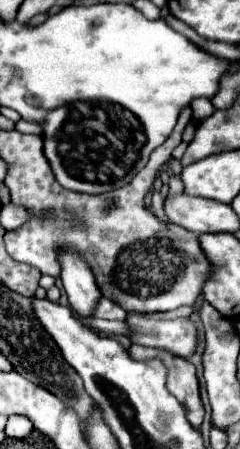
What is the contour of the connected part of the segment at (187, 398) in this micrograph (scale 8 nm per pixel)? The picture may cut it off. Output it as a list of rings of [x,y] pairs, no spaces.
[[[130,346],[130,354],[136,360],[148,360],[148,358],[160,358],[168,366],[168,390],[176,400],[184,406],[186,418],[194,428],[200,428],[202,418],[204,418],[204,406],[200,400],[200,384],[196,378],[196,368],[170,354],[168,350],[158,350],[158,348],[144,348],[144,346]]]

